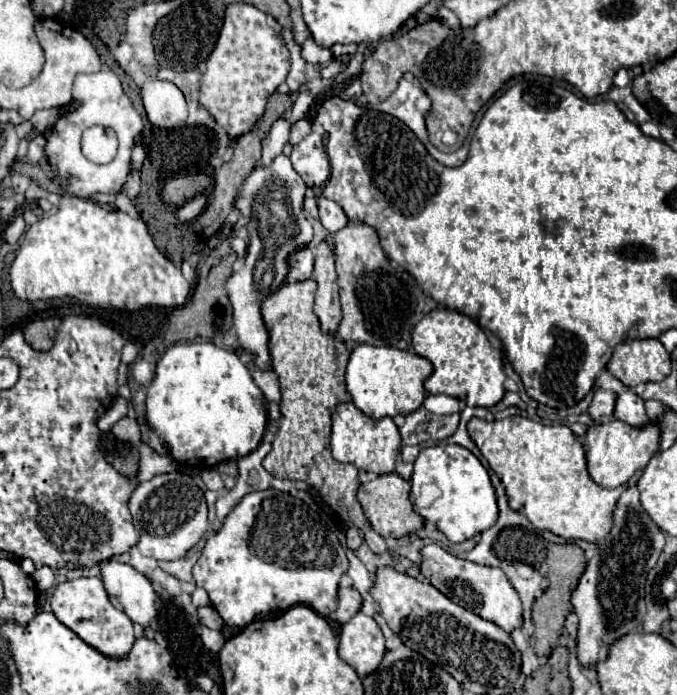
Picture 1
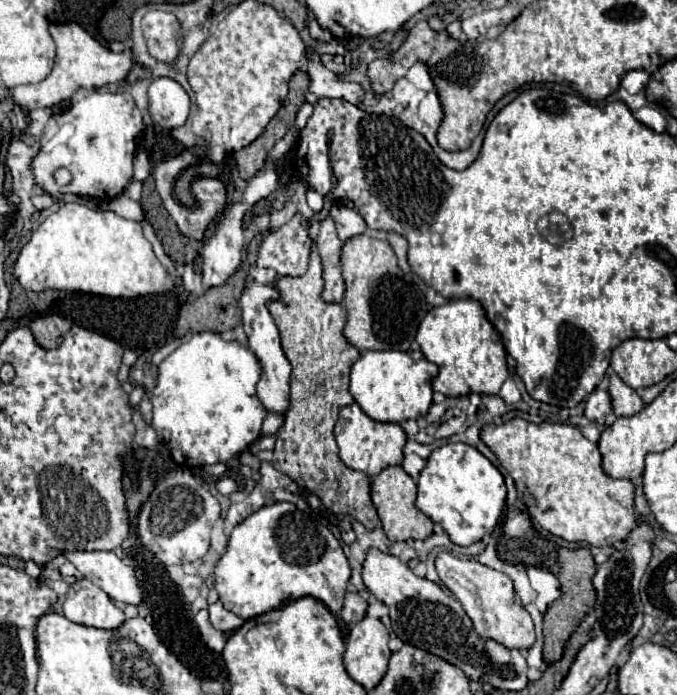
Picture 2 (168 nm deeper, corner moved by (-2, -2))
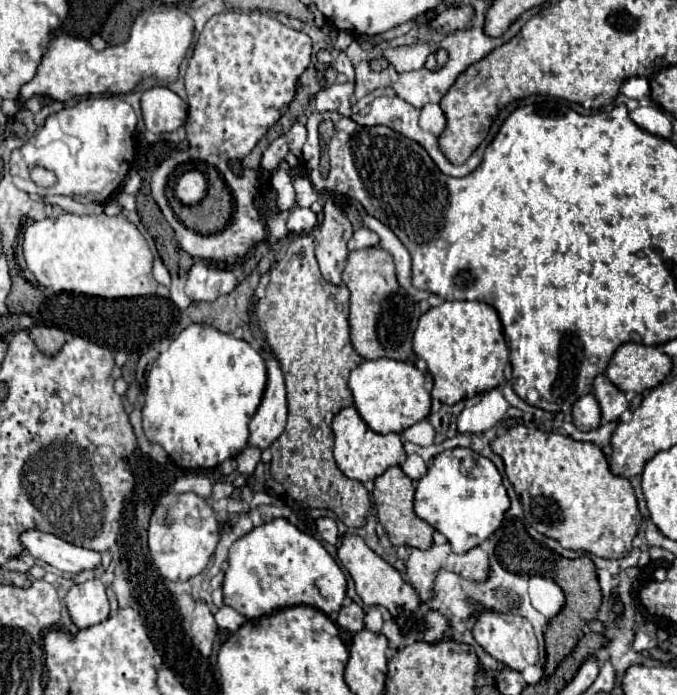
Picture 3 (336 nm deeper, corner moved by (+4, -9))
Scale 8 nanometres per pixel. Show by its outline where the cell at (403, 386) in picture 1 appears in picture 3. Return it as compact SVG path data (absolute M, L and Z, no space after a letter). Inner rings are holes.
M390 358L360 362L360 366L352 370L348 380L360 418L378 434L400 434L404 428L410 428L412 424L424 420L430 412L432 384L432 376L428 372L416 370L412 362L400 362Z

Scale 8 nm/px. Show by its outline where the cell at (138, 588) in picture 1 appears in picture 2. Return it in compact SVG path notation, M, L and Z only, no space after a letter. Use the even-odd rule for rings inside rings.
M64 551L62 555L114 601L132 605L142 601L132 567L128 567L112 551Z

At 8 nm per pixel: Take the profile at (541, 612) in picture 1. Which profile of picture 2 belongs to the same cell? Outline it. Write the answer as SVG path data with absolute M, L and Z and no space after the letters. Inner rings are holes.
M580 547L580 549L560 549L558 553L558 563L554 565L554 573L562 583L562 597L556 599L546 615L544 615L544 661L554 663L562 657L564 645L570 639L572 631L578 627L582 617L594 609L596 603L596 589L592 585L592 577L596 573L596 563L590 553L590 549Z

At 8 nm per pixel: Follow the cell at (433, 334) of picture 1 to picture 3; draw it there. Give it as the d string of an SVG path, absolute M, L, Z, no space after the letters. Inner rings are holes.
M442 302L422 314L414 332L414 354L424 358L434 378L432 398L442 404L456 404L462 398L492 390L504 382L508 346L498 312L484 302Z

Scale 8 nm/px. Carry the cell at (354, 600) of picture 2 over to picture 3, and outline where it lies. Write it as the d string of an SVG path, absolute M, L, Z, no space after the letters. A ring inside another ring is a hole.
M348 600L338 614L338 624L348 632L360 632L364 628L364 610L356 602Z

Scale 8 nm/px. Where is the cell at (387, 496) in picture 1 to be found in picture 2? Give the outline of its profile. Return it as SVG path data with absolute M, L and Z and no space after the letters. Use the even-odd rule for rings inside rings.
M386 467L376 477L372 477L372 501L378 509L384 533L390 541L408 541L408 539L428 539L432 535L434 521L424 515L420 509L416 509L416 483L412 477L400 467Z

